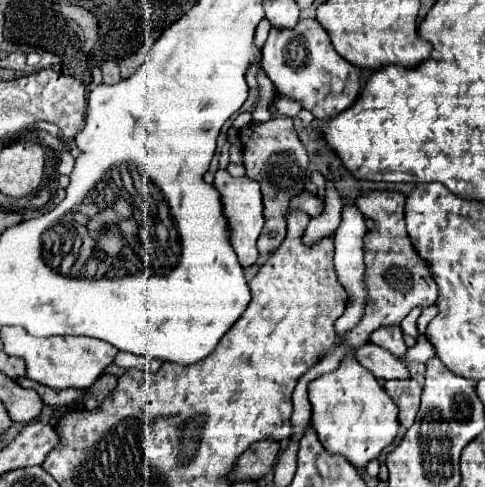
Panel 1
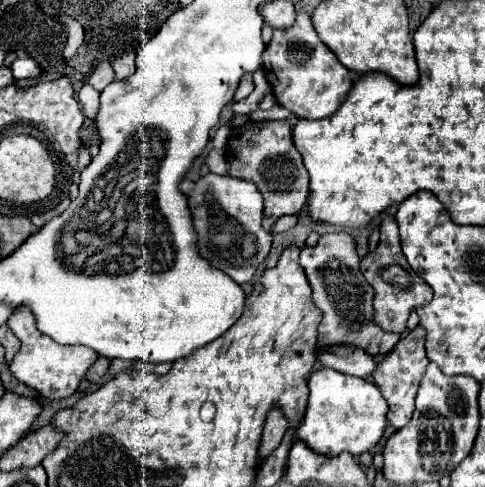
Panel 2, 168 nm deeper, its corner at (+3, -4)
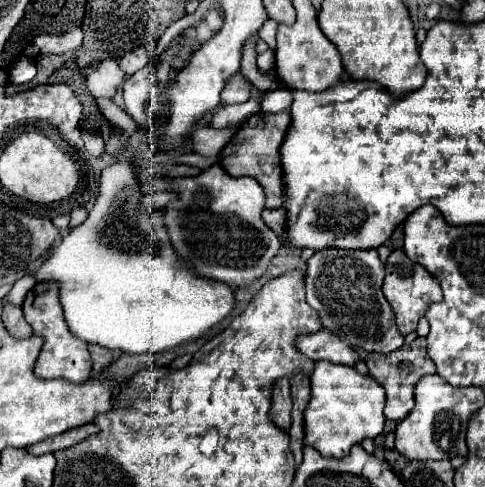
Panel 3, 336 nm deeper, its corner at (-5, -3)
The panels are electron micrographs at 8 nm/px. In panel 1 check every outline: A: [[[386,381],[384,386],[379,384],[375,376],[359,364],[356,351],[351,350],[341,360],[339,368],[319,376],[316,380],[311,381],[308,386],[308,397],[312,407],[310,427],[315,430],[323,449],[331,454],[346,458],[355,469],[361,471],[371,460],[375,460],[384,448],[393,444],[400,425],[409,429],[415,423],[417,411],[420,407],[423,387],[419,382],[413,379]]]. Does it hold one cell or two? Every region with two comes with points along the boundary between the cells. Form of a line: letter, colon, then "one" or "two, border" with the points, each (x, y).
A: two, border (384, 386), (385, 393), (397, 408), (397, 419), (400, 424)

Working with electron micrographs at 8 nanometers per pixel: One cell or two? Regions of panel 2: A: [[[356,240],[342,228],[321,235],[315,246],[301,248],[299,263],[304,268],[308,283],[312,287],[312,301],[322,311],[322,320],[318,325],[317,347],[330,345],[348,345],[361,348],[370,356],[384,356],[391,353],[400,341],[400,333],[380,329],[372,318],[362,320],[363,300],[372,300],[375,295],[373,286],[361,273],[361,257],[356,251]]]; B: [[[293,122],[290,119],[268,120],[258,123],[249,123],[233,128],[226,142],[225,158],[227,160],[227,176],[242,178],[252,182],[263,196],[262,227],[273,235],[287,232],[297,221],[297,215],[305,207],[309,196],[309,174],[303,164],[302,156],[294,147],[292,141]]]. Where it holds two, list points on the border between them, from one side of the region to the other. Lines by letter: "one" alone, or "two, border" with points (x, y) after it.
A: one
B: two, border (296, 215), (285, 214), (280, 216), (271, 227), (272, 232)

